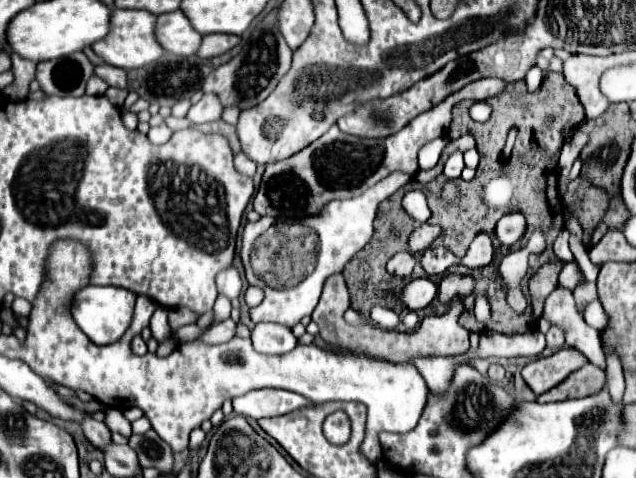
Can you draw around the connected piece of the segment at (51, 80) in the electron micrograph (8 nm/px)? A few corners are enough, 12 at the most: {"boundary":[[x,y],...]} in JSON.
{"boundary":[[83,52],[37,64],[45,94],[83,96],[95,66]]}

